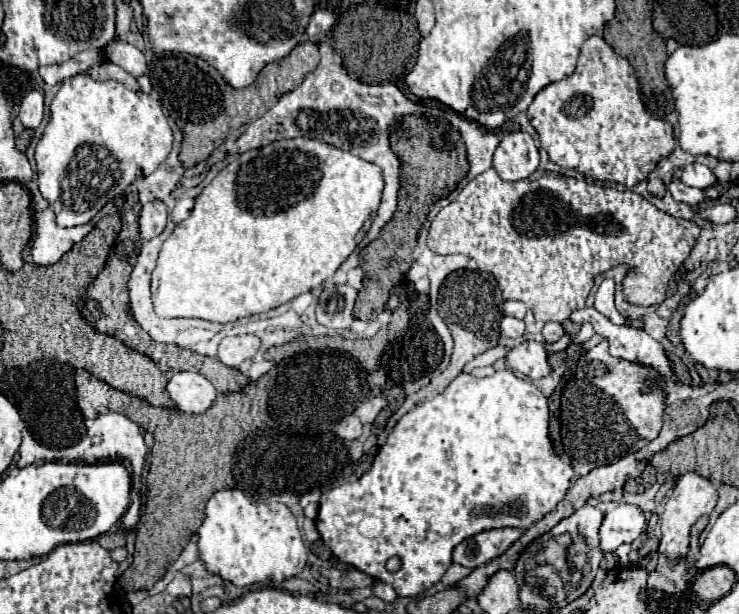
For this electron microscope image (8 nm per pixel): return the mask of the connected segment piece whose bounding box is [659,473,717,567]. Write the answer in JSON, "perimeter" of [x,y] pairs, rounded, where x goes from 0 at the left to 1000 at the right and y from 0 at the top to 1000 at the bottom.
{"perimeter":[[[927,770],[919,787],[911,796],[911,806],[905,809],[892,849],[894,849],[894,878],[892,878],[892,901],[897,901],[905,910],[905,923],[911,923],[911,914],[919,914],[932,897],[932,862],[940,855],[940,849],[949,839],[957,839],[965,832],[970,819],[970,793],[943,774],[943,770]]]}

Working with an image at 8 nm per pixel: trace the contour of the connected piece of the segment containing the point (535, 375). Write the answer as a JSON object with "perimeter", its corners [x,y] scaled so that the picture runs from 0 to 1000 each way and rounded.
{"perimeter":[[[708,555],[705,562],[697,562],[683,578],[683,594],[686,601],[700,604],[716,617],[732,617],[746,604],[740,591],[740,572],[735,559],[727,555]]]}

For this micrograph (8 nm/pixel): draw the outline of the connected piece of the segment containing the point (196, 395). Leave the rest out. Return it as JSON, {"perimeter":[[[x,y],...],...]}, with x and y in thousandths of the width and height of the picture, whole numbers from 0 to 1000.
{"perimeter":[[[264,604],[234,607],[223,634],[237,653],[240,666],[250,673],[277,673],[294,647],[294,637],[286,621]]]}

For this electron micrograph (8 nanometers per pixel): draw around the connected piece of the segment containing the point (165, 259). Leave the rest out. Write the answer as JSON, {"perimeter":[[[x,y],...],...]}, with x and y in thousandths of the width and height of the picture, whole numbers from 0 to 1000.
{"perimeter":[[[386,226],[329,249],[296,279],[264,324],[256,353],[223,389],[204,454],[210,510],[310,526],[372,503],[432,467],[451,451],[494,383],[507,357],[516,311],[518,292],[510,269],[426,226]]]}

